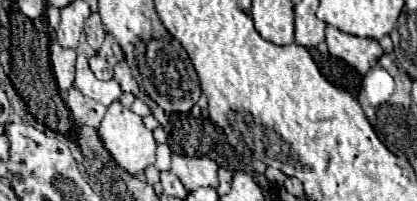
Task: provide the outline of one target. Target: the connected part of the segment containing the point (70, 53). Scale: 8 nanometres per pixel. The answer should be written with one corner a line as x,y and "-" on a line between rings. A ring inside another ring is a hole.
53,40
51,42
51,66
55,72
57,86
61,94
65,96
65,92
73,86
73,78
75,78
75,50
61,48

